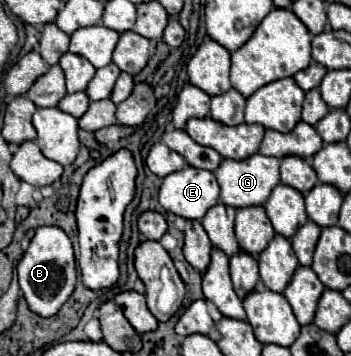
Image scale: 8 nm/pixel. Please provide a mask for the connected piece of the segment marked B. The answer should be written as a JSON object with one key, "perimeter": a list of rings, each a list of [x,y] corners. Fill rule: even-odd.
{"perimeter":[[[53,225],[37,227],[25,255],[17,263],[17,271],[19,271],[21,291],[31,307],[31,311],[35,311],[37,315],[43,315],[43,317],[55,315],[59,311],[59,307],[69,299],[78,280],[73,246],[67,233]]]}

